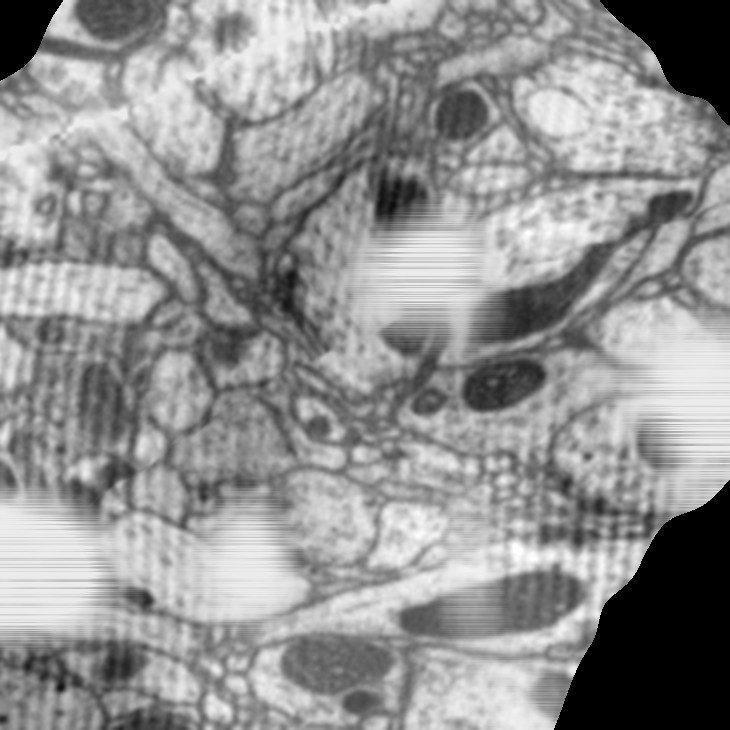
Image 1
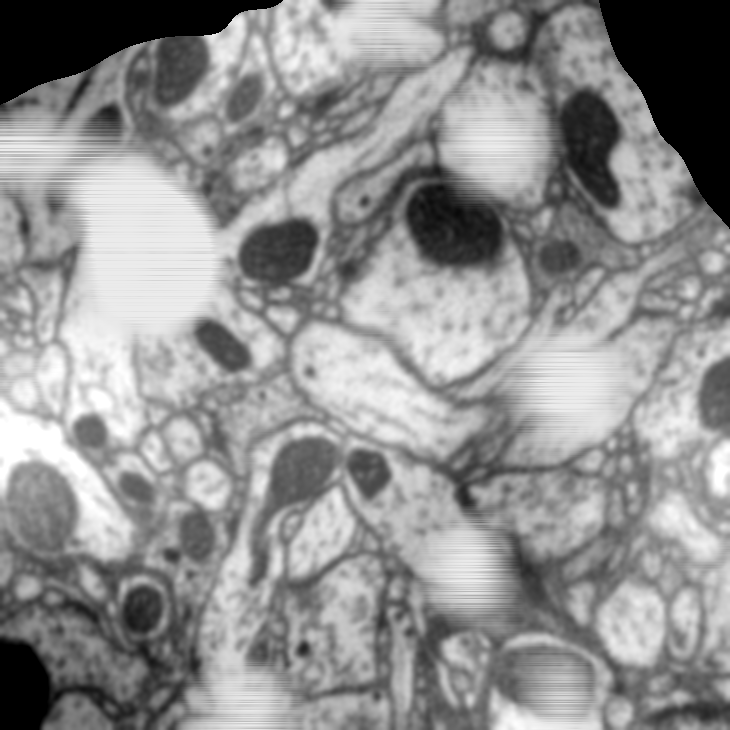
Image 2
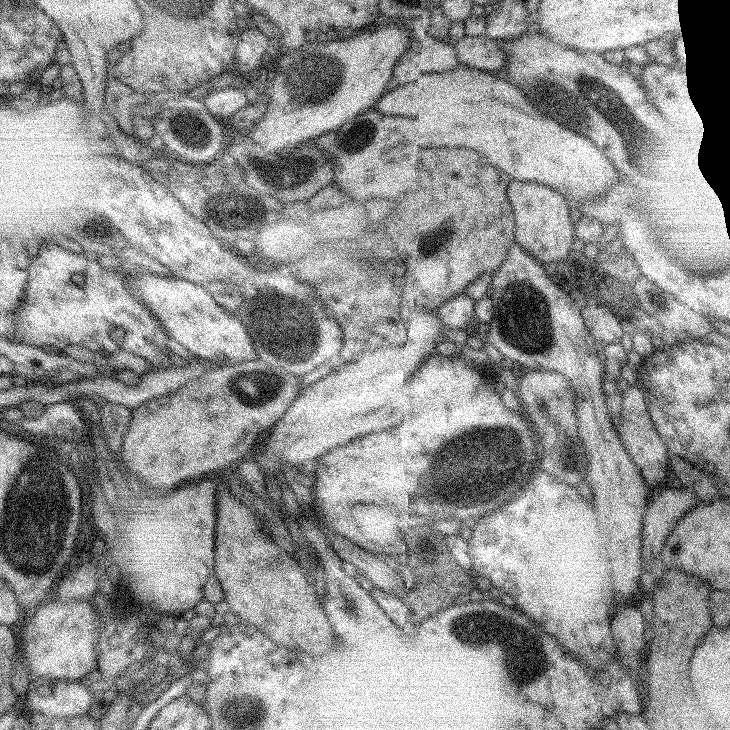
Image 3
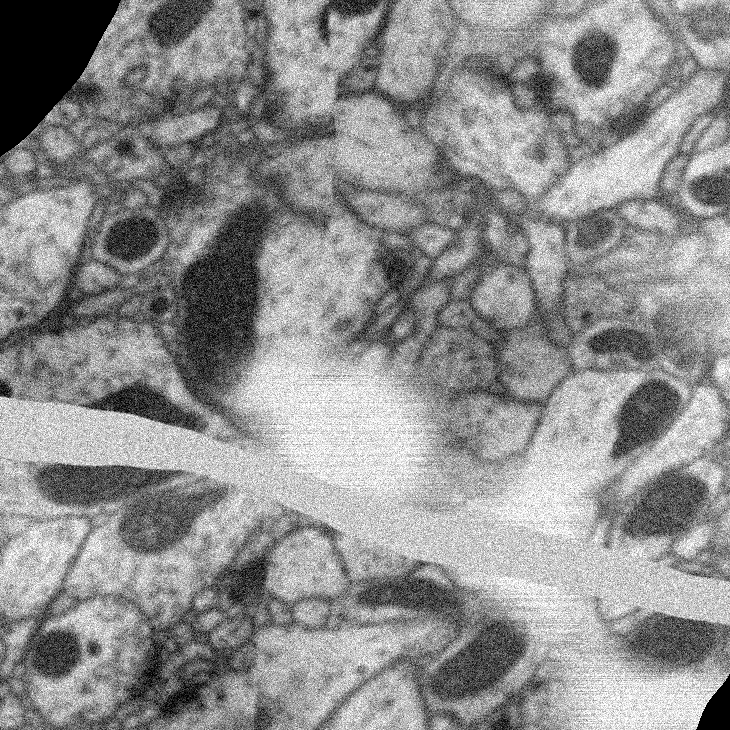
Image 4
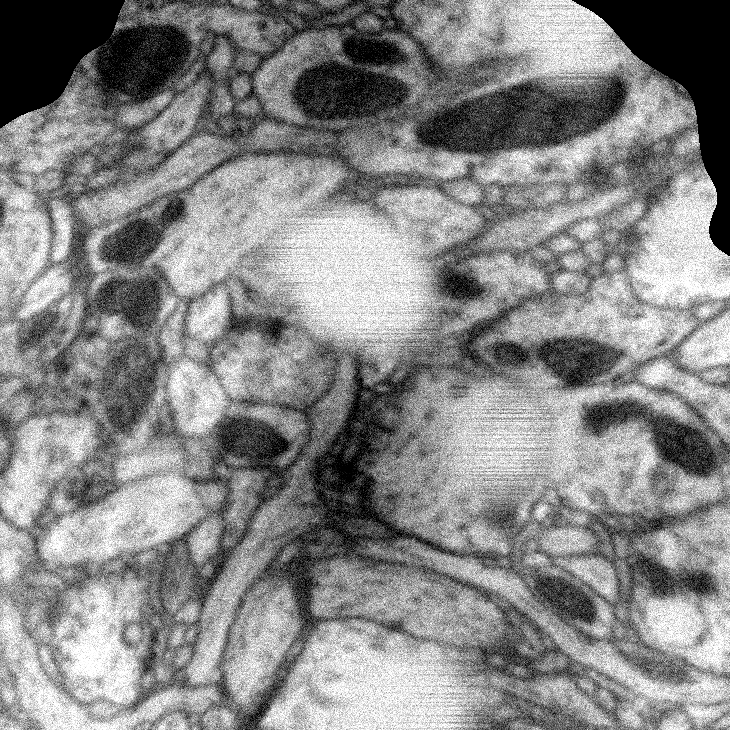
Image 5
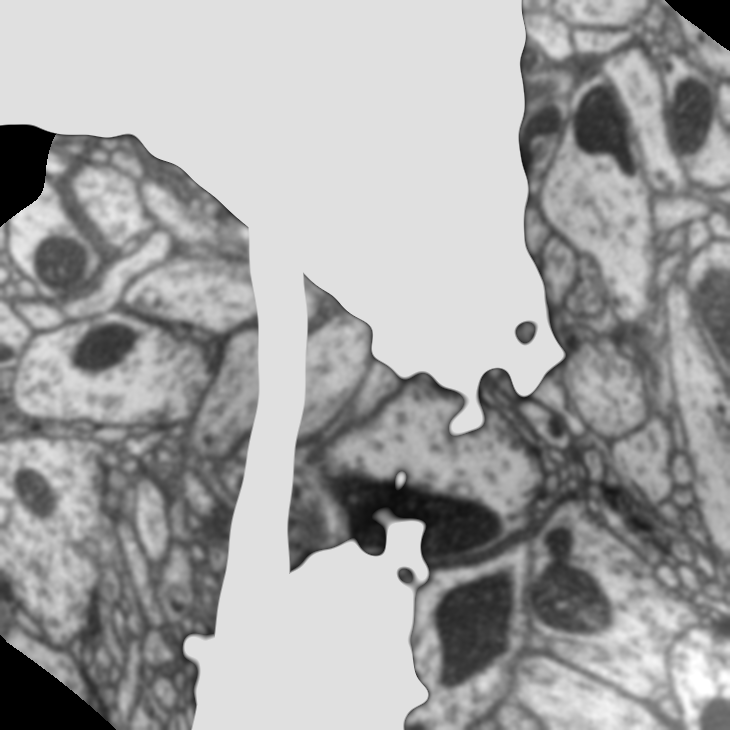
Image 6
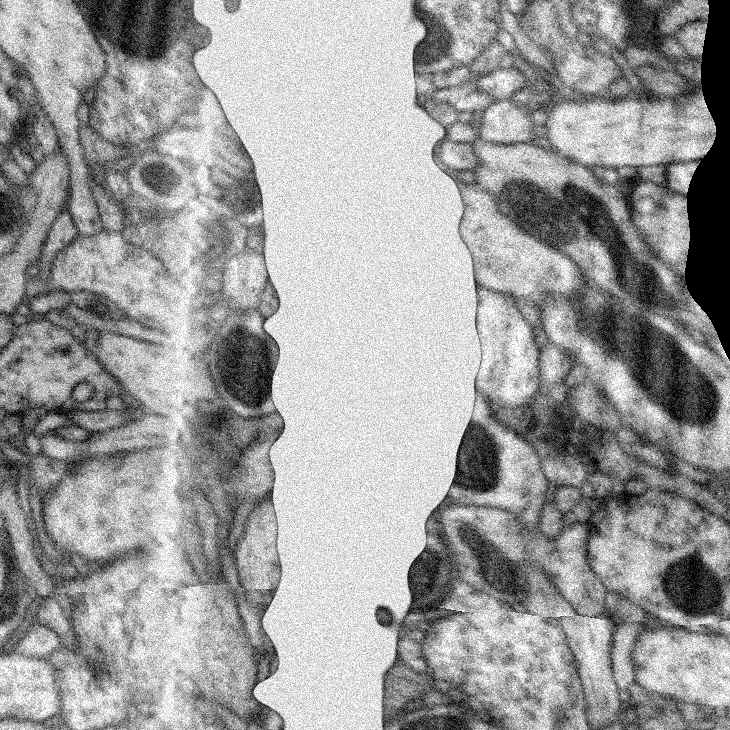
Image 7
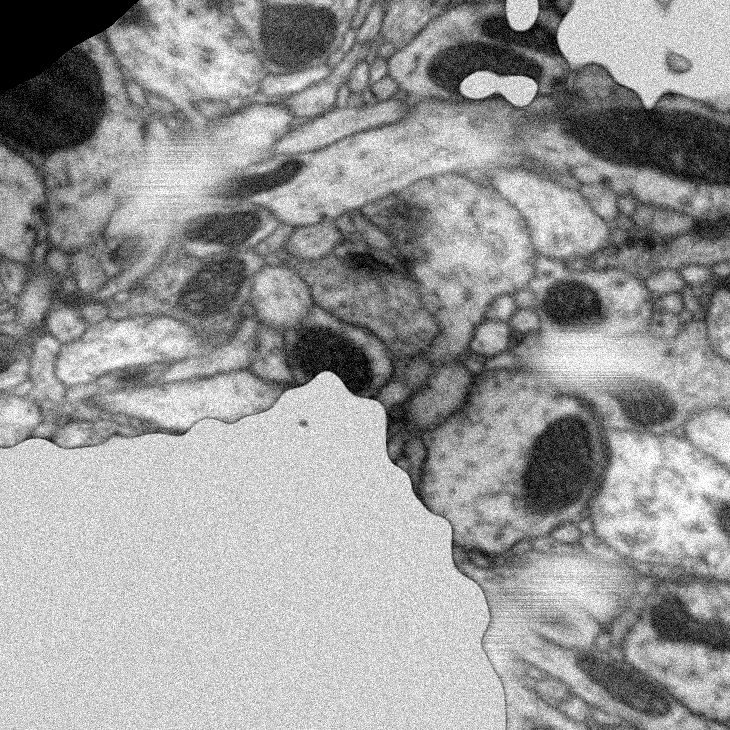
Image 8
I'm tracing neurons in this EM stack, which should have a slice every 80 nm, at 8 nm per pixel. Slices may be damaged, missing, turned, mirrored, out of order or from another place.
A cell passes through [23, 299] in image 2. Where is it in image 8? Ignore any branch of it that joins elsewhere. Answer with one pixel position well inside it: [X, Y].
[405, 20]

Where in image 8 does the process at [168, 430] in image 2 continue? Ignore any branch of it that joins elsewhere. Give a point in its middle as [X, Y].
[309, 243]

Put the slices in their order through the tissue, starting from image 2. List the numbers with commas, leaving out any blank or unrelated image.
2, 3, 7, 8, 5, 1, 6, 4

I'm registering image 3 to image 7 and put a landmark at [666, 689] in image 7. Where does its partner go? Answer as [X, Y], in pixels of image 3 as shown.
[692, 573]

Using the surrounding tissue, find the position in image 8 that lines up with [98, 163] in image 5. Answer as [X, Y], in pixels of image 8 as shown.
[221, 114]

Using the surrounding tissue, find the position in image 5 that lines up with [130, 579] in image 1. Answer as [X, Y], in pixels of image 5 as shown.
[168, 229]

